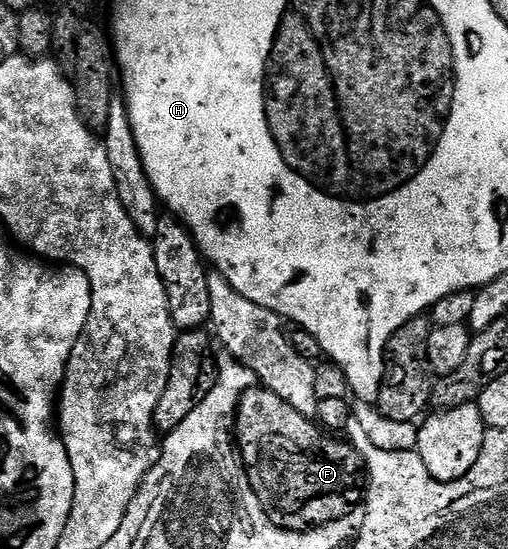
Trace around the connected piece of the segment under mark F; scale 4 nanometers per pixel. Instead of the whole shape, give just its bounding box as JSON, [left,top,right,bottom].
[233,389,365,531]

